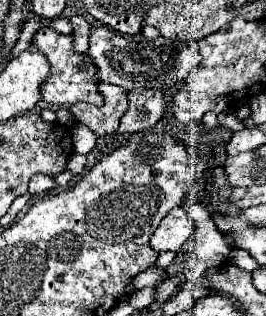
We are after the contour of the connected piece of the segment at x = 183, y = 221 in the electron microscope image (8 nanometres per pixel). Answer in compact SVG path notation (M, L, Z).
M176 206L162 218L160 226L150 236L150 246L156 252L166 252L166 250L178 252L192 232L194 232L192 218L182 206Z

